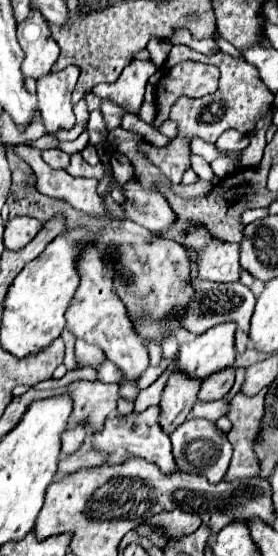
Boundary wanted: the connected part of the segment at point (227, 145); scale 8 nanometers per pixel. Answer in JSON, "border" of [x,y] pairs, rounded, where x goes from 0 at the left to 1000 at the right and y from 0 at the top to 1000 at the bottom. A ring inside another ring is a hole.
{"border":[[[813,234],[813,237],[784,248],[777,263],[784,263],[791,270],[871,270],[878,263],[892,263],[892,245],[856,241],[849,234]]]}

